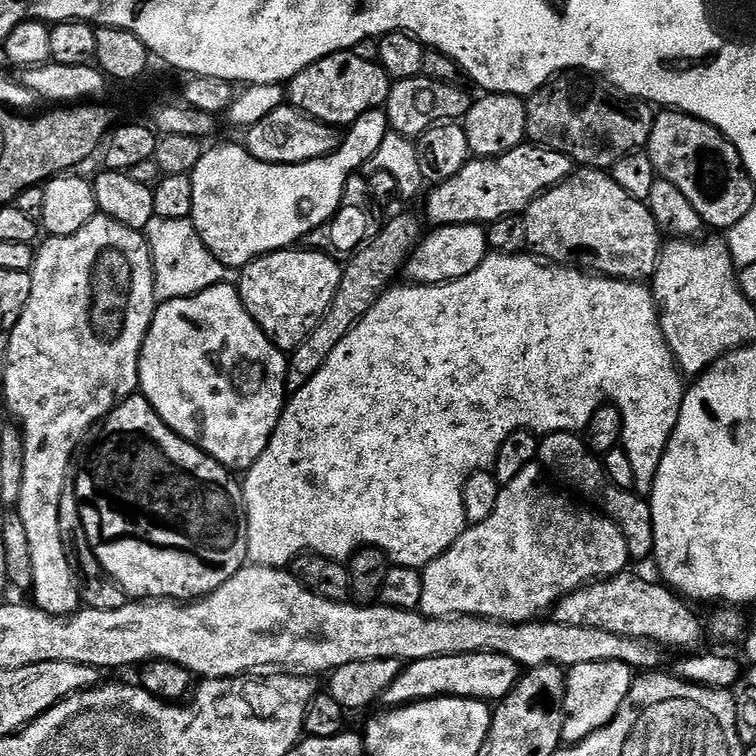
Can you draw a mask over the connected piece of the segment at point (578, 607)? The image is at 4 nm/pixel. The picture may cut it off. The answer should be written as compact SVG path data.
M623 572L610 576L606 580L593 580L592 583L574 590L570 595L564 596L551 609L551 619L557 624L566 626L590 626L594 630L608 630L610 634L622 637L633 637L635 640L647 640L666 648L688 648L694 645L702 634L702 626L697 616L690 610L691 605L663 583L650 582L640 576Z

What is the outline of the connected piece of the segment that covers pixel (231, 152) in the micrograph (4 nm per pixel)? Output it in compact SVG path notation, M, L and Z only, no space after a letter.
M375 108L366 114L362 114L362 118L358 118L356 123L347 129L348 137L339 141L335 152L329 156L319 156L316 160L307 160L301 164L271 164L270 162L262 162L258 158L254 158L248 152L247 147L243 143L240 144L220 144L217 148L212 148L203 153L198 162L198 166L190 174L194 182L194 206L192 207L192 215L190 217L192 225L198 230L198 234L202 238L202 242L206 242L206 246L210 250L210 254L214 254L214 258L218 258L218 262L222 262L227 268L235 268L242 270L249 264L251 260L257 260L259 256L269 256L271 252L282 252L291 249L296 244L303 241L318 226L327 224L332 219L332 215L340 208L340 202L344 199L344 187L349 178L361 171L363 164L367 165L369 161L376 155L376 151L382 144L382 140L386 138L390 129L388 126L388 116L383 110Z

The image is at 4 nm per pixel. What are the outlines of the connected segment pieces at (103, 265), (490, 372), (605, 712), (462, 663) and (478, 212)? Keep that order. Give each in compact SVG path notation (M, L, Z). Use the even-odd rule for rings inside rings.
M97 215L82 230L69 236L48 236L45 244L41 243L35 249L36 261L32 264L32 285L30 286L30 298L26 301L26 310L22 310L22 318L7 333L8 349L6 350L6 362L2 366L4 372L4 400L12 411L11 419L18 422L18 427L24 433L24 457L26 458L26 470L22 473L22 494L18 511L22 523L26 526L26 535L30 541L30 559L34 562L34 582L30 600L43 612L49 612L51 616L69 617L73 612L80 611L82 601L80 599L80 584L78 578L72 573L70 562L66 558L66 550L62 546L62 530L58 530L58 502L62 502L62 486L69 483L70 469L73 467L72 455L80 444L80 439L93 428L97 422L116 407L118 401L125 400L128 396L137 395L140 386L140 351L142 342L148 333L150 322L154 318L158 301L154 294L154 270L152 269L152 255L148 249L148 240L139 228L122 226L109 216Z
M489 251L482 266L478 266L474 274L466 274L466 278L445 284L408 282L405 285L405 288L389 287L379 302L352 327L350 334L334 346L334 354L326 358L326 366L315 372L306 386L287 397L280 421L272 431L266 450L262 450L262 458L258 458L258 462L243 473L244 503L248 513L248 560L251 563L287 569L297 556L307 552L344 562L356 549L367 546L382 548L389 561L422 570L434 562L434 558L441 556L469 527L466 510L462 510L464 483L472 473L491 469L502 442L506 442L510 434L520 428L537 434L583 433L590 418L605 402L615 404L624 416L622 446L634 466L635 491L651 493L658 466L682 410L686 380L676 366L672 351L666 346L666 338L660 329L660 313L656 311L656 300L647 283L613 280L611 276L589 274L575 266L541 262L532 254L515 256Z
M586 662L582 666L567 669L564 682L563 743L577 744L605 728L618 714L622 702L626 702L626 694L630 694L633 679L633 668L622 662Z
M493 652L422 658L405 663L401 667L398 678L390 682L382 700L388 706L415 704L417 700L433 700L435 696L462 696L465 700L499 702L506 694L510 694L521 675L520 665L508 656Z
M531 142L519 144L514 150L510 150L501 156L489 156L487 158L472 158L454 178L435 185L431 189L424 208L428 211L429 225L439 226L441 224L479 224L487 226L494 223L498 218L507 216L520 216L534 202L536 197L545 188L553 188L556 184L563 182L565 178L572 175L574 162L566 154L555 152L549 148L541 148Z

